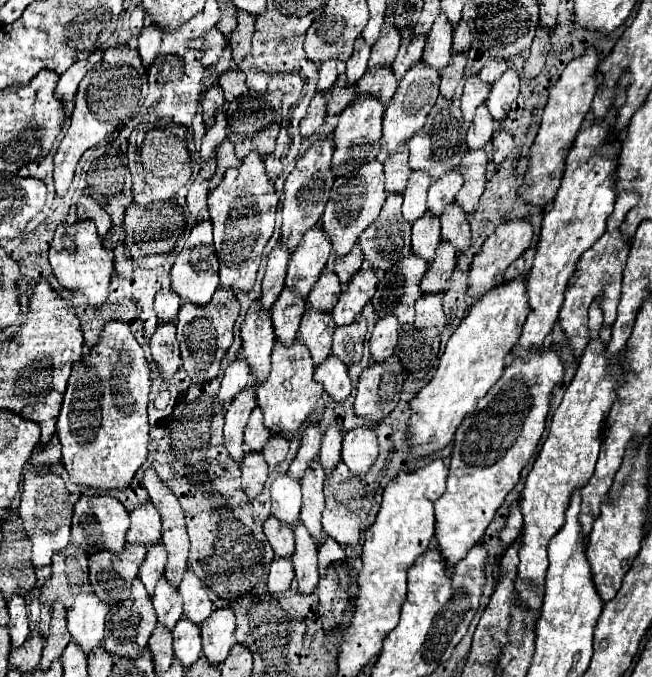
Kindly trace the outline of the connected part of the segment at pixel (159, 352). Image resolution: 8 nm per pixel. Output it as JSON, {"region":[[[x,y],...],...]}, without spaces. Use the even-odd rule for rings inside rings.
{"region":[[[160,323],[156,333],[150,339],[150,351],[154,357],[154,363],[160,369],[160,375],[166,385],[170,385],[172,377],[176,375],[180,367],[180,351],[176,341],[176,327],[174,323]]]}

